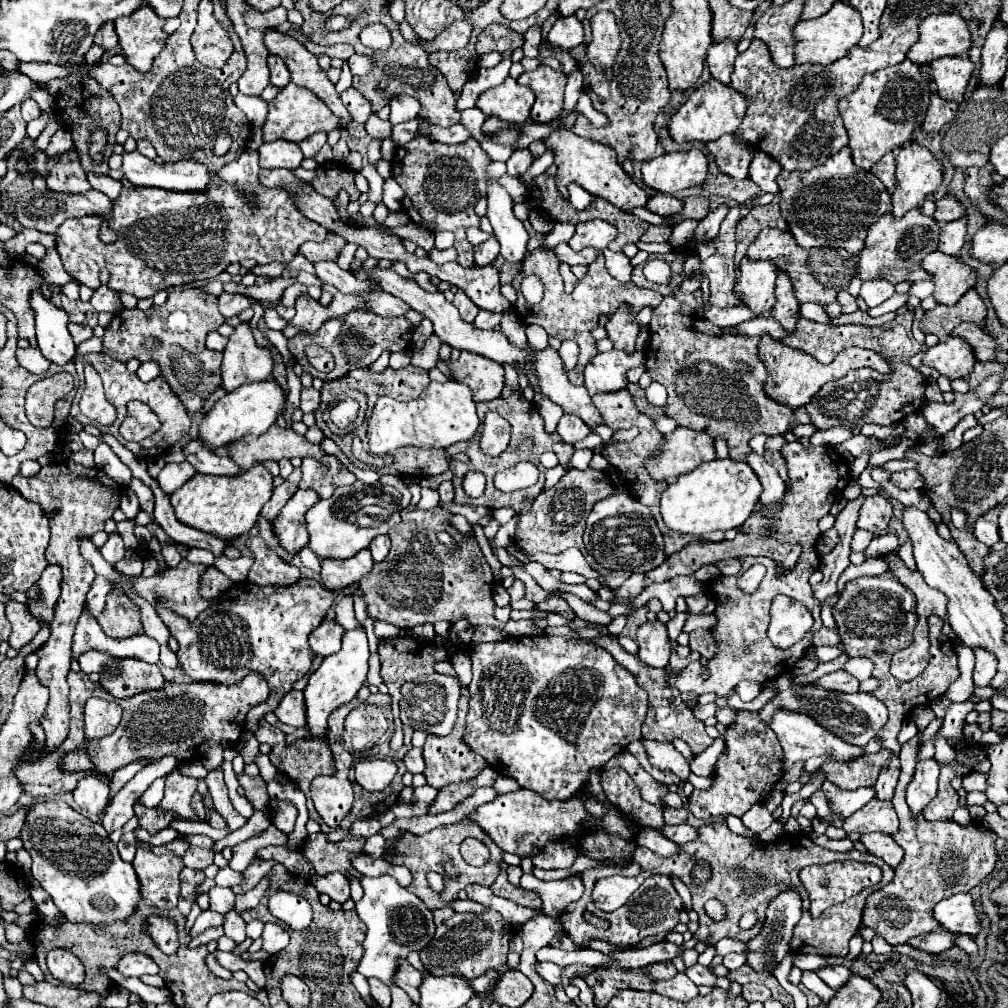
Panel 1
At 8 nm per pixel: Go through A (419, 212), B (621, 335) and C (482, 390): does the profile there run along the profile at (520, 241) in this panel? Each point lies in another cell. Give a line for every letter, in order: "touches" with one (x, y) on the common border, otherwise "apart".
A: touches (487, 179)
B: apart
C: apart

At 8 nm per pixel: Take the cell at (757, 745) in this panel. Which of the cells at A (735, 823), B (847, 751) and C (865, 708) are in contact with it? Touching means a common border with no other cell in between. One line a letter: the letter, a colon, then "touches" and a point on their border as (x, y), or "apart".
A: touches (733, 815)
B: touches (780, 746)
C: touches (761, 720)

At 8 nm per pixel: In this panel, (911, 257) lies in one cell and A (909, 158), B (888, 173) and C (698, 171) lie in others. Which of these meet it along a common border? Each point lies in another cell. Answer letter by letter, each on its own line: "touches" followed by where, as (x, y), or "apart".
A: touches (905, 212)
B: apart
C: apart

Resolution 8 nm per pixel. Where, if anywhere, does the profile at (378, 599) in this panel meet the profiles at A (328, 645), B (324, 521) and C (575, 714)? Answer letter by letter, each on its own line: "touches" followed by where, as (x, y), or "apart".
A: apart
B: touches (397, 524)
C: touches (525, 635)

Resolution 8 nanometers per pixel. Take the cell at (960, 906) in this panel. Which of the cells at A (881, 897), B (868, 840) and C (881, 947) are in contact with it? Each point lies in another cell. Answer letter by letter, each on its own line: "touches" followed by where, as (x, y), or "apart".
A: touches (939, 902)
B: apart
C: apart

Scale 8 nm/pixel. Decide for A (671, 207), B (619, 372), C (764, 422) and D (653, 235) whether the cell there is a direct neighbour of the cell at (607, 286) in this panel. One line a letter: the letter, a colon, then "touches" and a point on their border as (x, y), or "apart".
A: apart
B: touches (584, 368)
C: touches (660, 302)
D: apart

